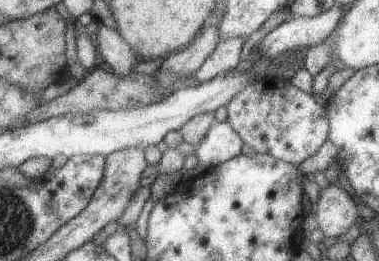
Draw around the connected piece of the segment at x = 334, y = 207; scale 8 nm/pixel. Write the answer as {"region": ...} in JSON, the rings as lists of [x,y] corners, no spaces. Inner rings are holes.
{"region":[[[328,185],[320,189],[314,216],[318,229],[324,235],[324,238],[339,237],[348,227],[358,219],[360,213],[354,205],[354,201],[340,187]]]}

